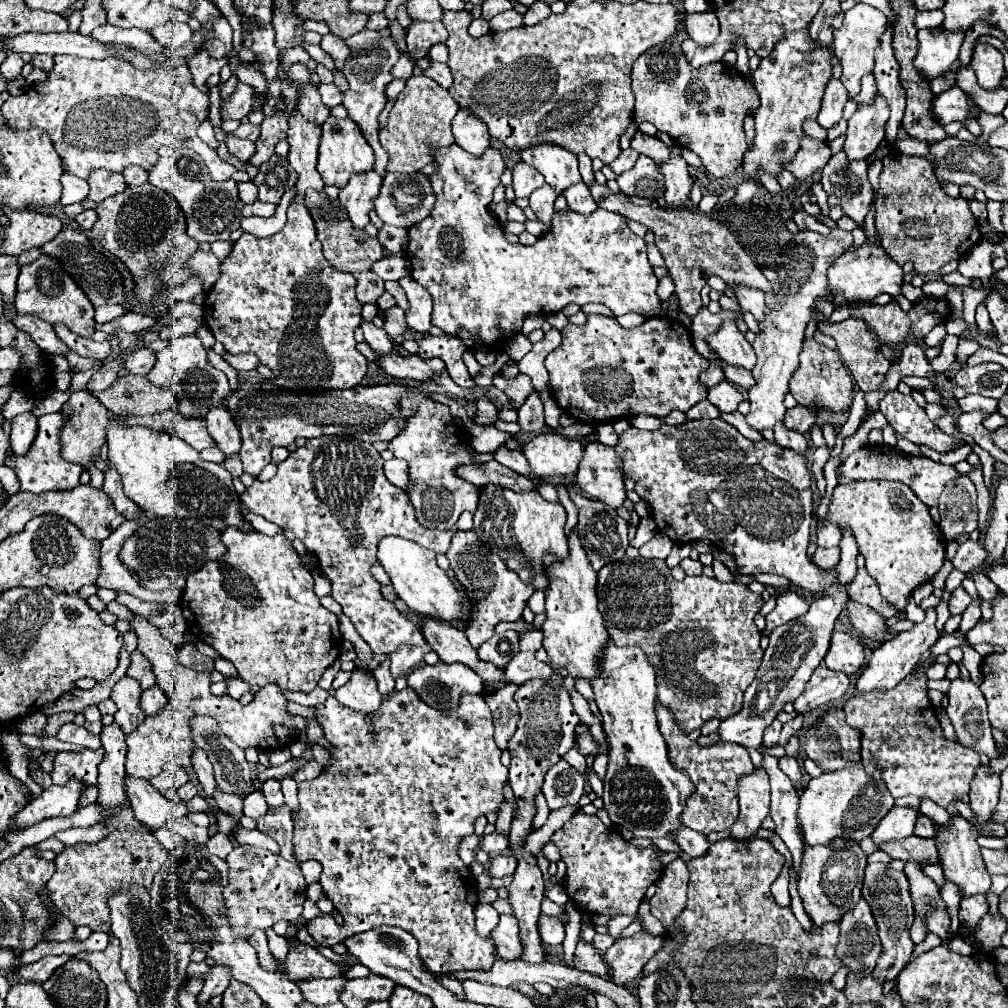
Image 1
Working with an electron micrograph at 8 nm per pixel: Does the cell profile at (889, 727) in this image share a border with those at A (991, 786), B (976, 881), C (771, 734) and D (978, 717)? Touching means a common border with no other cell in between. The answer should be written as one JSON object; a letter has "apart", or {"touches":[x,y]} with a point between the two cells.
{"A":{"touches":[972,779]},"B":{"touches":[965,818]},"C":"apart","D":{"touches":[967,747]}}

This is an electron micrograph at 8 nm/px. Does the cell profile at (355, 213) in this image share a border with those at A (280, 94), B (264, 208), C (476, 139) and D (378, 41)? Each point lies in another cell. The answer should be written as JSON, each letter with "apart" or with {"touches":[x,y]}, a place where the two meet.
{"A":"apart","B":"apart","C":"apart","D":{"touches":[377,173]}}

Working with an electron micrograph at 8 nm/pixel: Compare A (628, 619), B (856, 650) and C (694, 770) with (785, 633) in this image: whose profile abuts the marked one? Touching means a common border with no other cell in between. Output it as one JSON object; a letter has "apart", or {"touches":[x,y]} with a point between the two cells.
{"A":{"touches":[746,690]},"B":{"touches":[828,647]},"C":{"touches":[734,743]}}

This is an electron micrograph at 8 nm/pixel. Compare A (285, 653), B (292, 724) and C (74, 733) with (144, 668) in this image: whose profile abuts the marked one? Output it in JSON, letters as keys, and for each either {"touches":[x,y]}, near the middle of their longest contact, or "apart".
{"A":"apart","B":{"touches":[150,663]},"C":"apart"}

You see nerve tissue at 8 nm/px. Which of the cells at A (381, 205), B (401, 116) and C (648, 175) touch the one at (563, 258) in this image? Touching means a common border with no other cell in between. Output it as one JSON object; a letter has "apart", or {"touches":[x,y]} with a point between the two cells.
{"A":{"touches":[432,204]},"B":{"touches":[438,146]},"C":"apart"}

